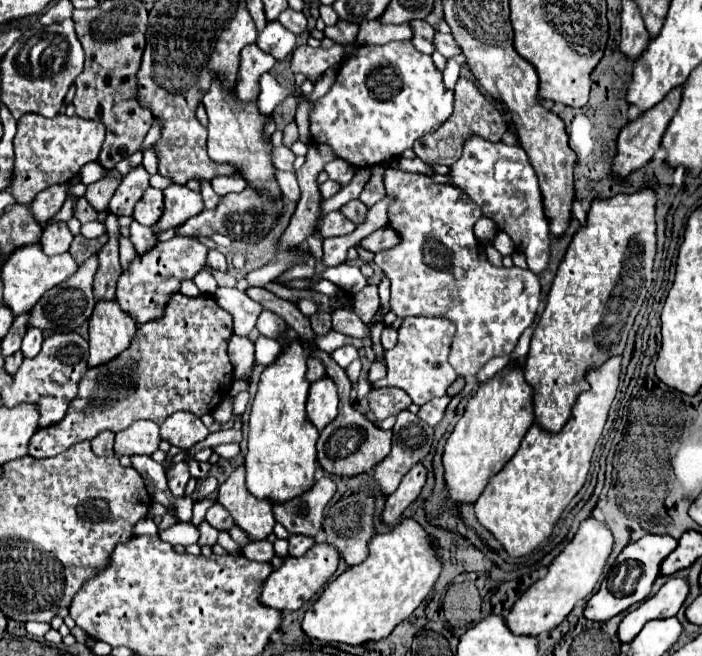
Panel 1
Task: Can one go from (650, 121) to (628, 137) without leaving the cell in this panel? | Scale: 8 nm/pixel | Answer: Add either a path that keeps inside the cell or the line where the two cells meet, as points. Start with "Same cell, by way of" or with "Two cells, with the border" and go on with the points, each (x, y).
Same cell, by way of (637, 126)

